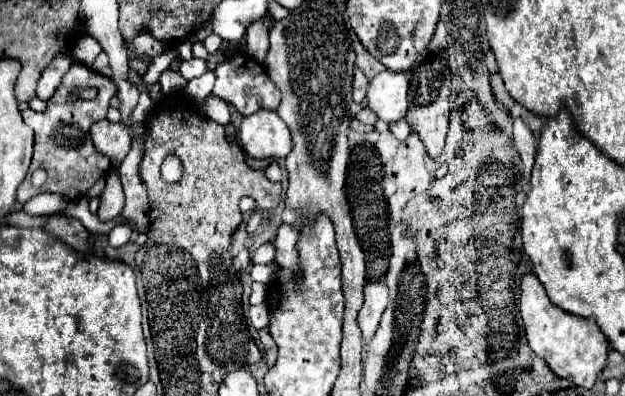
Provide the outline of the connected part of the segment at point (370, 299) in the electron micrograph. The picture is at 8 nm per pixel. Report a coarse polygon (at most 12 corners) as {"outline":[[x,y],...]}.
{"outline":[[385,281],[365,283],[357,315],[363,345],[375,337],[387,307]]}

